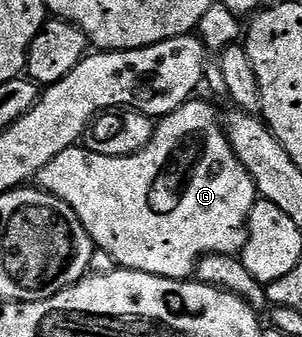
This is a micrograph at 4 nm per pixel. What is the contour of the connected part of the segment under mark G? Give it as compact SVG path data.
M193 98L178 110L171 112L169 116L159 117L158 123L152 129L150 142L141 152L135 152L129 156L107 156L106 154L94 154L83 146L73 146L62 150L62 154L58 154L58 158L54 158L54 162L50 162L34 177L35 183L43 191L62 198L62 202L66 202L66 206L70 206L70 210L74 210L74 214L78 214L82 226L86 226L86 230L90 234L93 245L106 250L106 254L110 254L110 258L114 258L120 268L129 268L135 272L145 272L171 280L186 280L195 273L196 264L204 256L234 256L244 251L244 243L248 237L248 215L256 204L258 193L246 166L242 166L242 162L238 162L238 158L234 154L232 144L228 140L228 133L224 130L222 116L216 113L214 105L207 104L206 101L200 99Z

